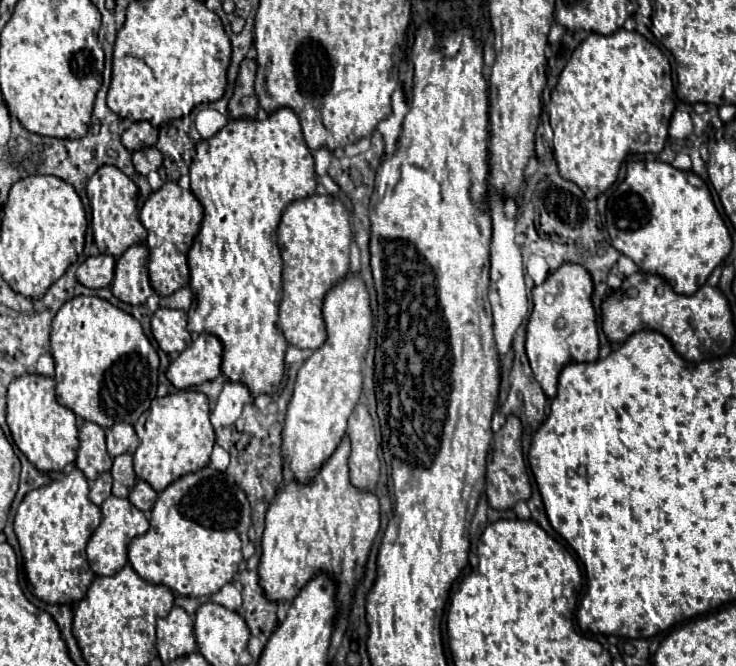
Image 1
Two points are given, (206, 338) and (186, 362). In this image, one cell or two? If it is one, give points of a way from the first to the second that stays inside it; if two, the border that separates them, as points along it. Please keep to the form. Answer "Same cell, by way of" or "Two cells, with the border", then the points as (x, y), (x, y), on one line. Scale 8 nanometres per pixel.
Same cell, by way of (210, 347), (209, 364)

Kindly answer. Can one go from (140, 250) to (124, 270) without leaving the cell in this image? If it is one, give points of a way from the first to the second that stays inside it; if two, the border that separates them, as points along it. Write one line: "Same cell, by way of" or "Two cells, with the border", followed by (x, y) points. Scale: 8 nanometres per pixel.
Same cell, by way of (132, 263)

